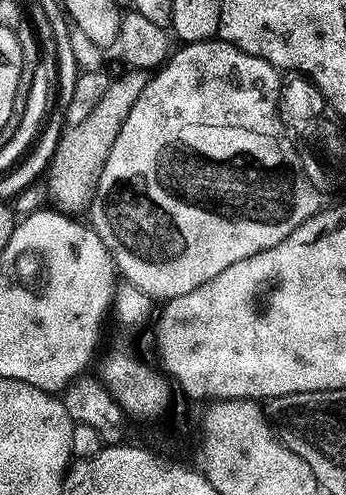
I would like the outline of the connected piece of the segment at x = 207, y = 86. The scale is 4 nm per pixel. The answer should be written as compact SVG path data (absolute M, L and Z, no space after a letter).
M217 38L185 43L177 52L178 49L147 79L140 98L136 98L136 106L132 106L124 126L120 126L120 134L116 134L116 142L112 142L112 154L108 154L108 162L104 162L104 170L88 209L88 223L110 251L110 258L121 279L123 276L129 287L139 289L154 302L165 302L204 286L204 282L228 270L232 262L252 258L252 254L260 254L260 250L268 250L284 242L296 226L318 212L318 196L314 196L314 188L306 184L306 176L302 176L302 168L298 168L298 160L294 160L294 152L290 152L290 144L286 144L282 128L278 128L278 116L274 116L278 80L274 80L273 66L264 62L264 58L256 58Z

